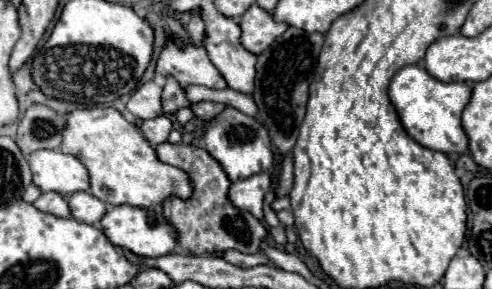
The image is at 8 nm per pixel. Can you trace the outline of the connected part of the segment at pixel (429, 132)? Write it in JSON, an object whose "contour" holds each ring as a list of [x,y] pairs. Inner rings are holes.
{"contour":[[[408,65],[394,75],[388,95],[404,129],[422,147],[442,153],[466,153],[468,135],[462,129],[462,111],[472,95],[472,87],[468,83],[442,83],[434,79],[422,65]]]}

